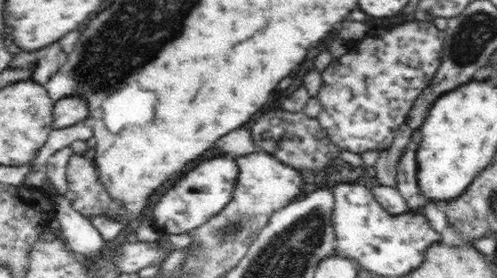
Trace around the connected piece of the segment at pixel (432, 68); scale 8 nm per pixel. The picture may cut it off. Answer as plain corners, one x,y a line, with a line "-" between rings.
416,21
380,29
374,37
354,43
354,51
335,58
321,73
323,83
315,94
322,107
317,120
331,143
360,155
390,148
394,131
406,122
412,105
438,71
444,45
444,30

